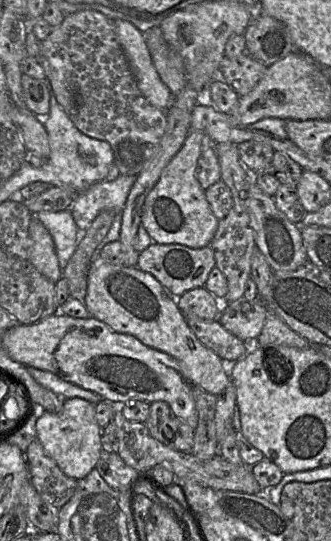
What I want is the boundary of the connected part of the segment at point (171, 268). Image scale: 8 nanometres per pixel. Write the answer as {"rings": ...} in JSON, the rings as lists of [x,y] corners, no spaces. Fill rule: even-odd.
{"rings":[[[153,242],[140,253],[136,267],[151,274],[172,297],[180,297],[189,290],[205,286],[209,273],[216,267],[216,262],[209,246],[192,249],[181,244]]]}

